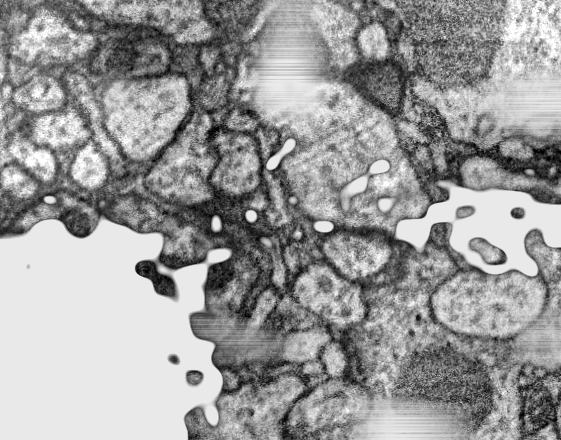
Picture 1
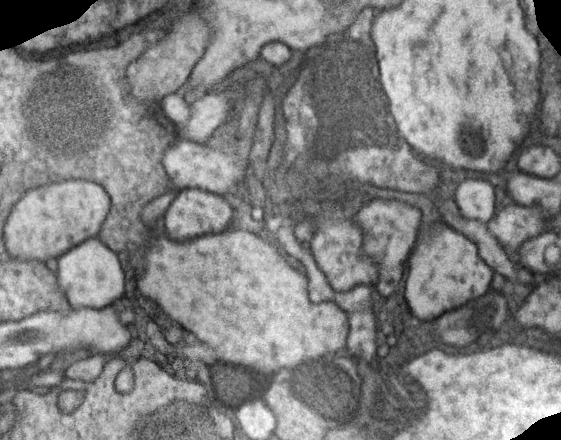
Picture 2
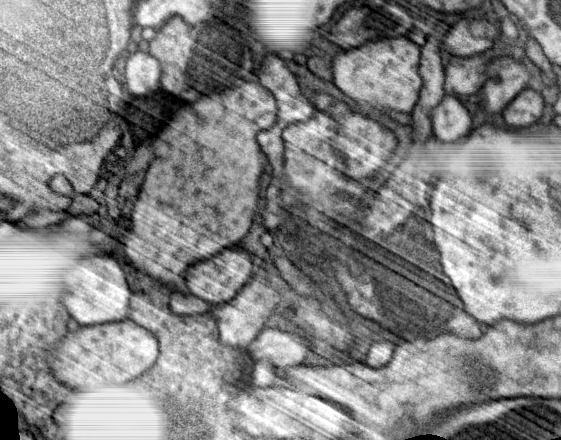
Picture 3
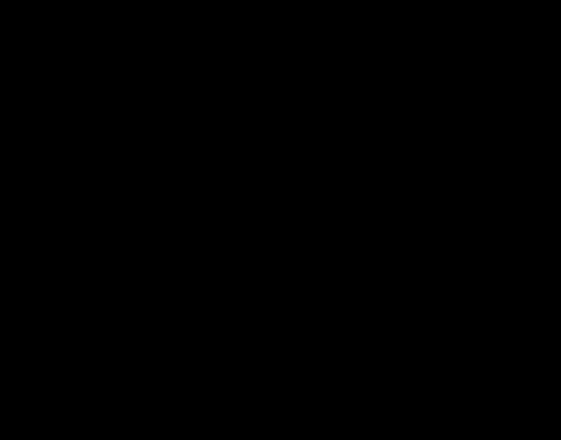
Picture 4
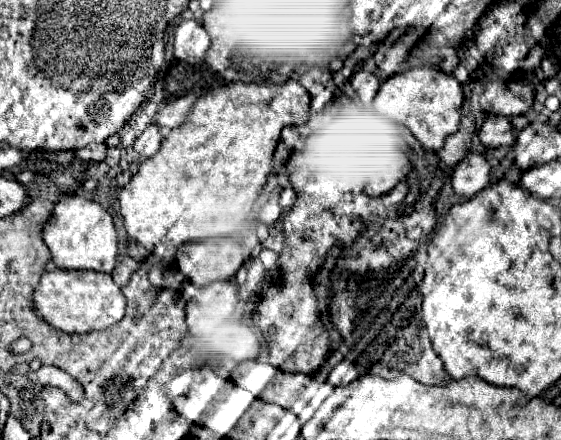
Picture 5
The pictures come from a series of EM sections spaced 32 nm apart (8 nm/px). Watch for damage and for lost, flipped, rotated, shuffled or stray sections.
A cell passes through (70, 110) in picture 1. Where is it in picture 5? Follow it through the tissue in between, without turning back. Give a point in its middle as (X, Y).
(496, 132)

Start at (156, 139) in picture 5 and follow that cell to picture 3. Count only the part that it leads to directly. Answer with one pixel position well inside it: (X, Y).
(129, 187)

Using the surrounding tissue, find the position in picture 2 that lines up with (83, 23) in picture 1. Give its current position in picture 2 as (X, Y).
(533, 334)

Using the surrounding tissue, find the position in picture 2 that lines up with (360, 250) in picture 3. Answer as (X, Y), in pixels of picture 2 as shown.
(325, 148)

